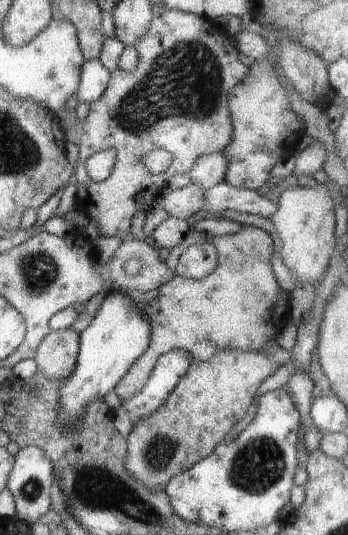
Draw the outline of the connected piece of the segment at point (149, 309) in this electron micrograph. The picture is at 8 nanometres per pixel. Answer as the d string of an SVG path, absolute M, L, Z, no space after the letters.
M244 226L237 233L212 236L209 242L217 251L217 269L209 277L200 280L174 275L180 255L189 246L206 242L208 235L207 232L188 232L179 245L170 249L165 261L171 273L169 280L157 289L158 295L153 301L137 303L137 307L145 313L145 317L151 323L151 341L149 347L145 349L145 353L129 367L129 373L117 383L117 387L114 389L115 395L119 397L121 403L135 397L145 387L156 361L161 355L169 353L171 350L185 351L190 354L193 361L200 362L207 361L215 353L227 351L227 349L265 353L265 351L269 351L269 343L277 340L278 333L281 331L280 325L290 314L290 295L279 286L273 273L273 267L271 267L273 241L270 234L262 228Z

